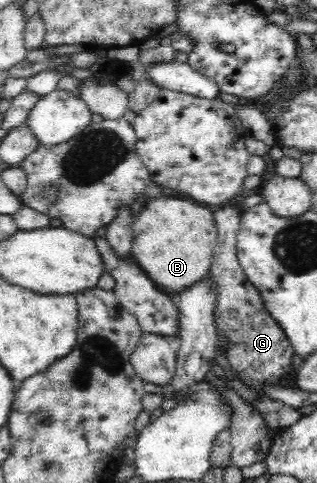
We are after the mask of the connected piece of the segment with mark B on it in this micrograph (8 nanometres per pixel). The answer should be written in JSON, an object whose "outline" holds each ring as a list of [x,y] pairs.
{"outline":[[[158,198],[148,202],[131,224],[133,243],[130,254],[142,272],[163,293],[181,294],[202,281],[210,270],[217,241],[214,212],[208,206],[182,198]]]}

